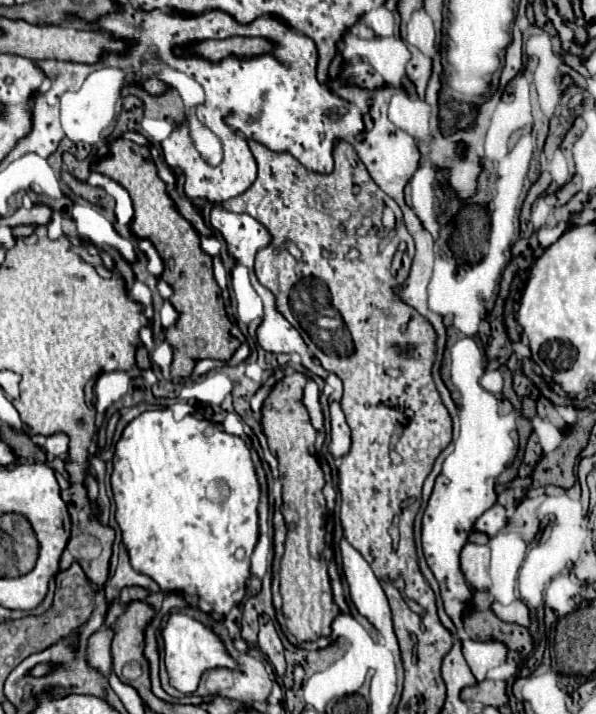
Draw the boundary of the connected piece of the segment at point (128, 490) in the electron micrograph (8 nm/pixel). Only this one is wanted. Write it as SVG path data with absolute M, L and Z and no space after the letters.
M169 408L163 410L149 410L143 412L141 416L137 416L133 422L127 424L127 428L123 430L121 440L117 442L115 448L115 456L113 456L113 474L111 474L111 486L113 486L113 496L115 496L115 504L117 504L117 514L115 520L121 526L123 532L123 544L127 548L131 566L153 578L161 590L181 590L183 594L197 594L201 600L209 602L215 608L225 608L231 610L235 604L235 592L245 588L247 580L249 580L249 558L251 552L257 544L257 536L259 536L259 518L257 518L257 504L259 504L259 482L257 482L257 474L255 474L255 466L251 460L251 452L245 446L245 442L239 436L227 434L221 426L211 424L209 420L201 418L201 416L185 416L183 420L175 420L173 412Z

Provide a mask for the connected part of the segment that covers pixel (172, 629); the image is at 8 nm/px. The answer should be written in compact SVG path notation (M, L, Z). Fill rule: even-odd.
M180 612L171 613L167 620L167 626L163 628L163 642L165 642L165 670L169 674L169 684L177 688L183 694L193 694L199 686L199 678L205 670L213 668L237 668L237 662L229 656L225 650L223 640L211 632L211 628L205 628L199 620L191 618Z

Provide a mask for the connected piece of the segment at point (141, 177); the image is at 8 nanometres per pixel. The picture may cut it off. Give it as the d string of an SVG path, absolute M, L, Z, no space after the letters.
M119 138L111 146L111 152L95 162L95 170L109 176L129 192L135 208L135 216L131 222L133 234L137 238L149 240L165 262L165 272L161 278L173 288L169 302L179 312L177 324L167 330L167 340L173 346L171 376L175 380L191 376L195 362L203 358L231 360L237 348L233 344L233 336L229 334L231 322L221 300L221 288L213 278L211 256L201 250L197 230L179 214L173 200L167 196L165 182L157 176L157 168L149 148Z

